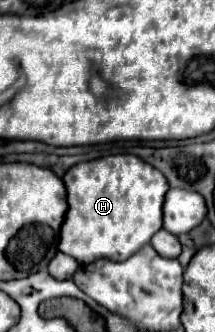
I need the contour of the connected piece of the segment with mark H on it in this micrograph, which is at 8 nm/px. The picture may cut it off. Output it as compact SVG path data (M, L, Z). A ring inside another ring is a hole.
M111 154L81 162L63 176L67 188L67 214L61 226L59 252L73 256L79 264L99 258L127 260L163 226L163 200L169 184L165 176L133 154Z

